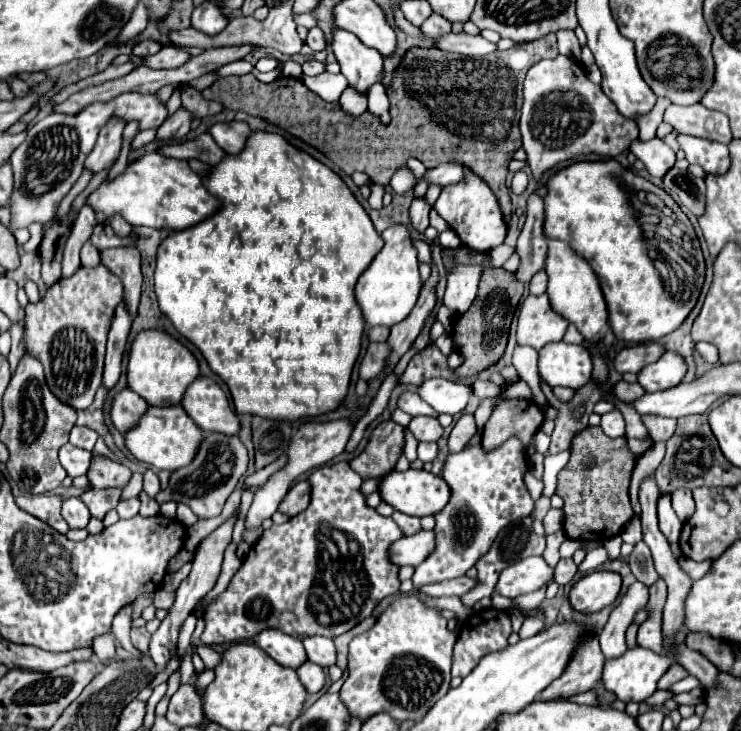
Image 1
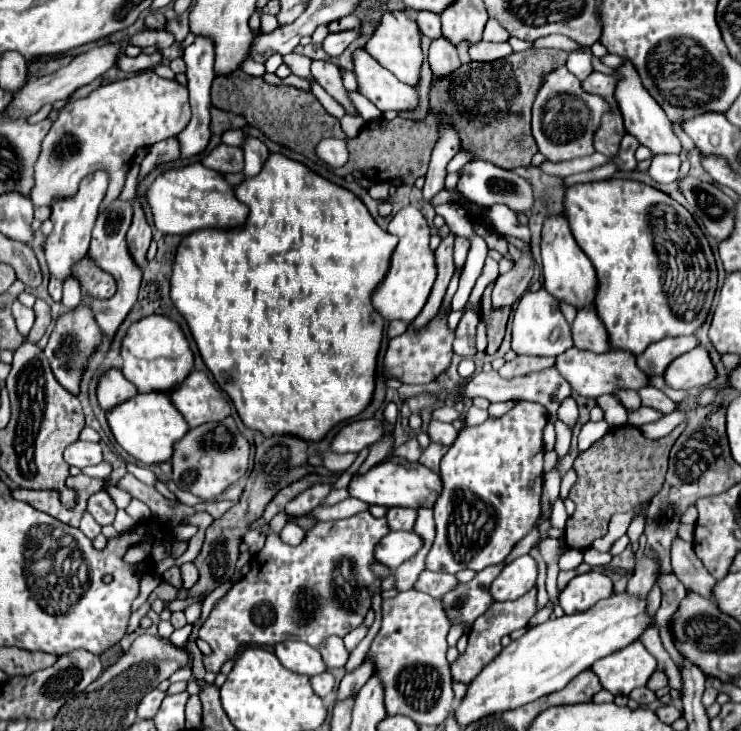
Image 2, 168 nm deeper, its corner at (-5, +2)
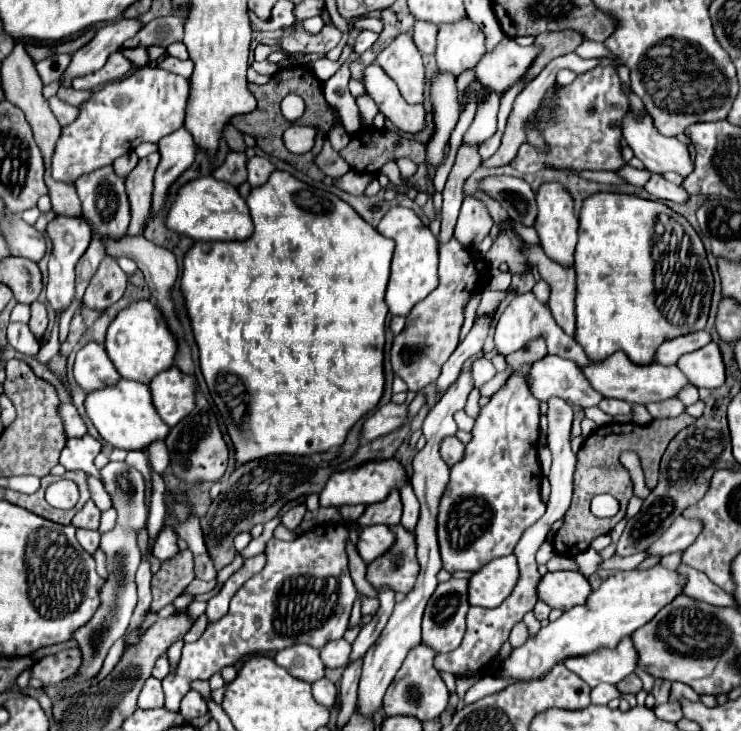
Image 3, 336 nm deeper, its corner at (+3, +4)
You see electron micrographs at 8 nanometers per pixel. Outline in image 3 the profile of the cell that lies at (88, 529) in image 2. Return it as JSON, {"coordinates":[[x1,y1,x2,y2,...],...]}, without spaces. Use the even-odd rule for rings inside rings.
{"coordinates":[[77,528,77,540,79,540,79,544,89,552,89,554,93,554,95,550,97,550,97,546,99,546,99,532,97,530,87,530,87,528]]}

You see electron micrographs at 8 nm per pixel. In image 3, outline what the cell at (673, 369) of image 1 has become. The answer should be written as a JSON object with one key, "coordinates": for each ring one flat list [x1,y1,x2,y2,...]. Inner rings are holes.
{"coordinates":[[709,342,705,348,699,348,697,352,681,356,681,360,677,360,675,366,681,368,689,384,697,388,719,388,725,382,723,358,715,342]]}

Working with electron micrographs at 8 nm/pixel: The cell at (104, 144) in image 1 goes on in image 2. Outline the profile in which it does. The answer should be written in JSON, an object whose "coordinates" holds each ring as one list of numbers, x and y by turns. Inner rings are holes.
{"coordinates":[[97,172,89,178,83,178,79,184,79,190,75,196,65,198,53,206,51,220,53,220,53,232,47,236,45,242,45,258,51,270,51,280,49,280,49,294,53,302,61,302,61,290,63,282,73,276,73,266,89,252,89,242,91,242,91,230,93,222,99,214,99,204,105,198,107,192,107,174]]}

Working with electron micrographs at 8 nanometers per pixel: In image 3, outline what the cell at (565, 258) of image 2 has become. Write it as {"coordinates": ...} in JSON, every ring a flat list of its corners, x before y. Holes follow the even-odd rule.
{"coordinates":[[555,182,543,184,537,190,537,220,535,220,535,230,539,234,541,240,541,248,543,252,555,260,561,266,573,266,575,258,573,258,573,250,577,244,577,216,573,212,573,200,569,196,569,192]]}

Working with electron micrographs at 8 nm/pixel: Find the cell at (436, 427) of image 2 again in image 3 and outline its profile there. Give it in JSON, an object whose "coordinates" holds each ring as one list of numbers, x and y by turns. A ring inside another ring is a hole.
{"coordinates":[[447,436,447,438,441,442,441,458,443,458,449,466,453,466,455,462,461,460,463,448,465,448,465,444,463,444,457,436]]}

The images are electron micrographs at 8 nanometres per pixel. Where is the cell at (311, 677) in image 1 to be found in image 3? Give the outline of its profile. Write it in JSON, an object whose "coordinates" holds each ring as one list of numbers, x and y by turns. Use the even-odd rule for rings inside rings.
{"coordinates":[[321,678,321,680,311,682,311,688,313,688,313,698,315,698,319,704,323,704,323,706,327,706,327,708,331,708,331,706,335,704,337,688,335,688,333,682,329,682,327,678]]}

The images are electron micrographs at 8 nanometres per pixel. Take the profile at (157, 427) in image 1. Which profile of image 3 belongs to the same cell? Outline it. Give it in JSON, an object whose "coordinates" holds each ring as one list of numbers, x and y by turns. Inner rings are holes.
{"coordinates":[[119,380,119,384,87,394,85,400,87,416,91,418,97,432,109,442,113,448,121,450,143,450,151,442,165,440,169,434,169,426,161,420,151,402,151,392,145,384,133,380]]}

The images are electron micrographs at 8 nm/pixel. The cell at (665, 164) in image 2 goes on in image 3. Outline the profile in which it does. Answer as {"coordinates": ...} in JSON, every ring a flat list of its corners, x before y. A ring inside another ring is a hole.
{"coordinates":[[649,172,649,180,645,184,645,190,649,194,653,194,655,198,663,198,663,200,673,200,673,202,685,202,687,200,687,192,681,186,671,184,669,180,665,180,663,174,655,174]]}

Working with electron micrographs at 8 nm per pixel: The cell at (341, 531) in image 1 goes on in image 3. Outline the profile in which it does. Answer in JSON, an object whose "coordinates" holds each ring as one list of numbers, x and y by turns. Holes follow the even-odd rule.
{"coordinates":[[337,522,337,524,317,524,309,532,305,532,303,536,297,536,291,542,271,538,265,550,267,554,265,568,253,578,249,578,233,594,229,612,223,618,209,622,197,642,183,646,183,656,181,656,177,674,169,674,163,680,165,708,169,708,169,712,179,712,179,702,189,692,191,680,197,680,197,678,209,680,223,666,233,666,237,660,241,660,247,654,283,650,293,644,309,644,313,648,321,648,329,640,339,640,343,632,347,630,351,606,357,598,357,590,355,590,355,584,349,574,349,566,347,566,349,534,351,534,351,528,347,528,345,522]]}

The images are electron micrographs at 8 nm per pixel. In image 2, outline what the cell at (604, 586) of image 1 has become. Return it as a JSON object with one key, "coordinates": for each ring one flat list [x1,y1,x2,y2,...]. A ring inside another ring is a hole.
{"coordinates":[[591,570,587,574,575,576,559,592,559,606,565,610,565,614,577,614,589,610,609,594,613,594,611,578,603,570]]}

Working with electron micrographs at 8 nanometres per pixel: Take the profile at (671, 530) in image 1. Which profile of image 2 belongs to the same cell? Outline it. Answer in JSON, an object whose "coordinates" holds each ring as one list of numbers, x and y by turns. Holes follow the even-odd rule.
{"coordinates":[[675,538,671,548,671,566,673,566,673,574,689,592,697,592,705,598,713,598,713,588,717,580,707,572,703,562,695,556,693,544]]}

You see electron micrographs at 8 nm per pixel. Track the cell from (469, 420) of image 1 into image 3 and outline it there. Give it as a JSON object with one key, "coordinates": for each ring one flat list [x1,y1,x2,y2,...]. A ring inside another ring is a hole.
{"coordinates":[[477,388,469,394,467,404,465,404,465,412,467,412,467,416,471,416,471,418,475,418,475,416,479,414,479,390,477,390]]}

